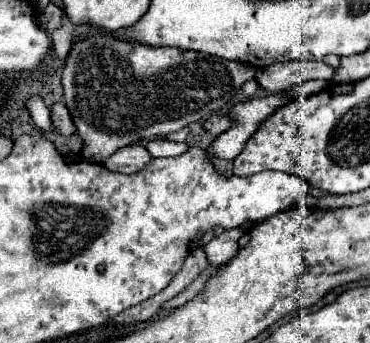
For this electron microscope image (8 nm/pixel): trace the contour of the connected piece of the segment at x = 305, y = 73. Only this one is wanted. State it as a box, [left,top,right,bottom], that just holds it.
[256,62,336,92]

